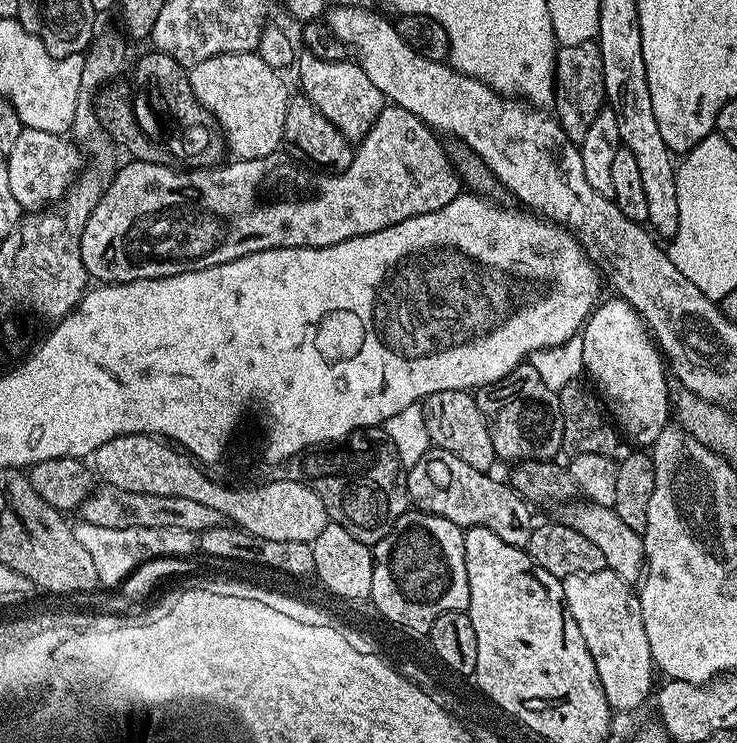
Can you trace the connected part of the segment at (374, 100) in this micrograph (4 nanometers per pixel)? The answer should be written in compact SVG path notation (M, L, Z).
M307 54L301 55L298 60L300 68L300 88L299 91L307 96L334 126L338 126L340 133L353 142L363 140L364 136L374 126L378 114L386 106L386 101L382 90L366 78L366 74L359 64L351 59L342 62L322 62L318 58Z

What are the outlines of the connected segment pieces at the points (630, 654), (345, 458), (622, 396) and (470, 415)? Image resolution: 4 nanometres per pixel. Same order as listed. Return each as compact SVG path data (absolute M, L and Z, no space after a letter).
M611 570L594 574L570 574L563 577L564 606L572 623L582 630L582 638L586 638L586 646L590 650L590 658L594 658L594 666L598 670L598 678L602 690L606 694L606 702L617 713L628 712L636 708L644 699L654 692L652 672L654 665L650 654L650 642L646 642L646 626L640 609L640 597L618 574Z
M357 430L345 440L327 440L324 444L304 448L286 462L287 479L315 490L328 512L329 521L351 528L354 538L369 546L386 538L397 518L410 508L395 448L383 435L372 435L376 434Z
M619 298L606 300L592 309L588 323L582 329L584 372L597 384L594 386L595 391L598 393L609 417L614 421L619 435L627 443L629 440L632 446L644 450L656 441L656 436L662 434L662 430L666 427L666 420L664 420L666 361L663 355L658 354L658 345L655 339L650 338L649 329L642 323L640 313L632 307L632 304Z
M442 390L438 394L427 397L426 405L423 409L425 418L425 428L429 431L429 438L435 447L446 450L454 454L454 458L462 458L462 462L467 462L469 466L474 466L474 470L482 470L491 473L492 467L498 464L494 442L490 442L490 430L486 430L486 418L482 410L478 410L478 402L471 391L462 390Z

